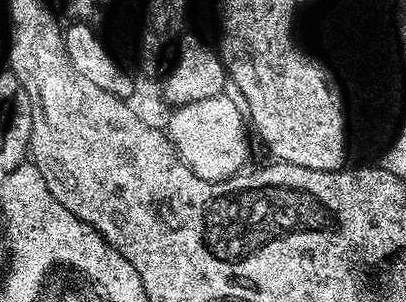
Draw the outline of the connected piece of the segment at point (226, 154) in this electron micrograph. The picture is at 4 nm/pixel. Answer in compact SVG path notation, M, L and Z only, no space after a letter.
M227 94L217 97L202 98L178 105L174 109L175 120L172 120L172 132L166 135L175 152L197 174L197 178L206 180L228 180L231 176L244 171L243 163L247 160L247 130L245 112L234 104Z

